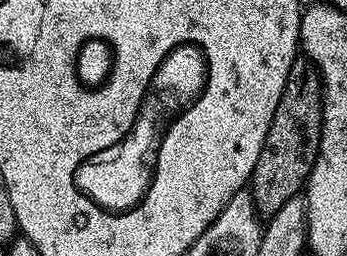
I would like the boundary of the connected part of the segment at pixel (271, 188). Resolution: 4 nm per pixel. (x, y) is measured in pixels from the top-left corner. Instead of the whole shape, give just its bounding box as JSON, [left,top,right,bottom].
[248,56,322,219]

